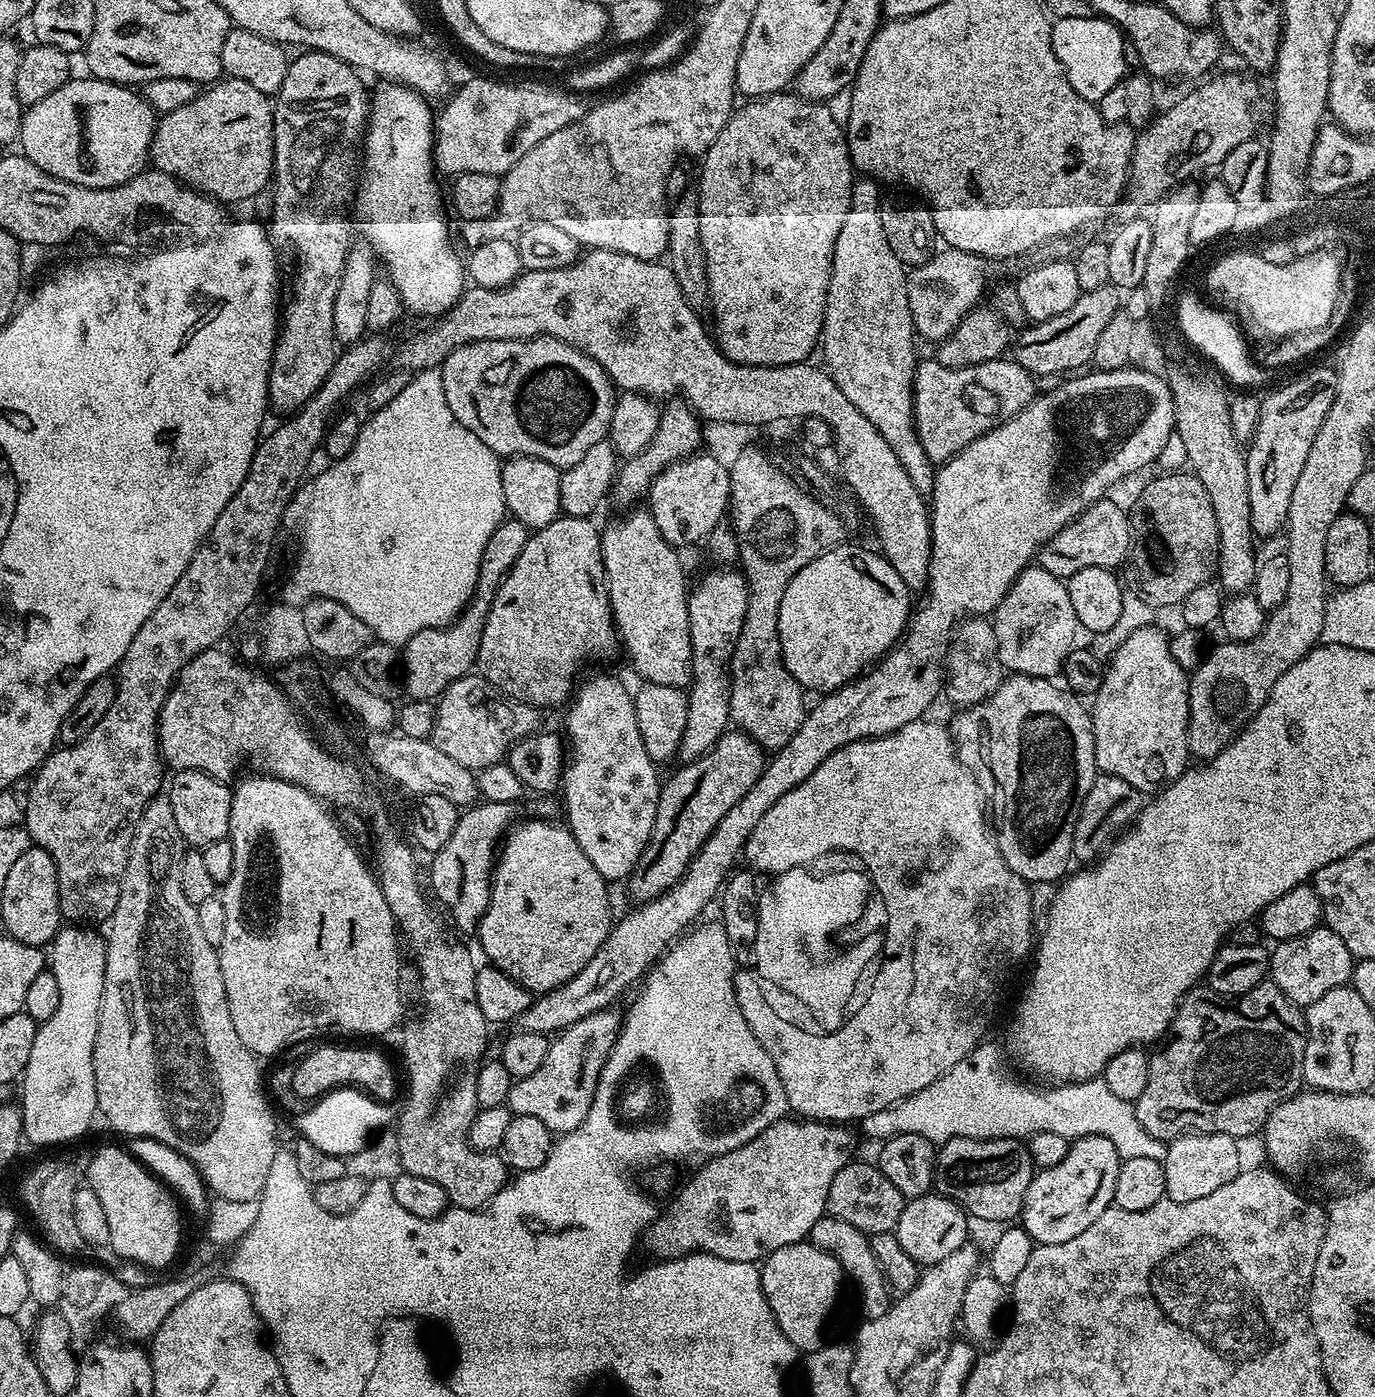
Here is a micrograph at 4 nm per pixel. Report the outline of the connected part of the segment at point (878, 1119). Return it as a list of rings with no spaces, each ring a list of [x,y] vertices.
[[[988,1043],[977,1044],[962,1062],[954,1062],[954,1066],[950,1066],[942,1078],[930,1082],[926,1090],[918,1090],[918,1094],[910,1094],[894,1106],[867,1116],[862,1122],[865,1134],[875,1142],[898,1134],[922,1134],[922,1138],[933,1142],[950,1138],[1018,1140],[1035,1132],[1062,1134],[1069,1142],[1081,1140],[1083,1136],[1101,1136],[1114,1145],[1121,1160],[1154,1158],[1162,1162],[1166,1158],[1168,1144],[1142,1130],[1135,1103],[1114,1095],[1103,1078],[1031,1088],[1026,1081],[1012,1076],[1002,1048],[1000,1053],[998,1045]]]

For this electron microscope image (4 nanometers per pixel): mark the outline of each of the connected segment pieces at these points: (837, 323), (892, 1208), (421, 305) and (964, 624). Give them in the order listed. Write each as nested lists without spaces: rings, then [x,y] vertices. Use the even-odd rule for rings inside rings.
[[[860,176],[852,183],[850,211],[839,231],[835,254],[832,255],[831,282],[827,287],[820,350],[824,352],[825,367],[842,394],[846,394],[846,398],[866,415],[889,442],[915,488],[921,494],[928,494],[932,491],[936,466],[927,458],[921,446],[913,418],[911,395],[918,357],[914,352],[916,331],[909,305],[907,271],[894,255],[884,233],[880,212],[882,199],[878,187],[879,183],[873,177]]]
[[[850,1162],[834,1174],[834,1182],[830,1182],[827,1215],[842,1218],[842,1222],[850,1222],[850,1226],[858,1226],[858,1230],[874,1234],[886,1234],[896,1231],[898,1218],[902,1218],[905,1198],[898,1194],[898,1189],[891,1184],[890,1178],[882,1174],[875,1164],[856,1164]]]
[[[391,82],[377,83],[375,92],[370,96],[370,107],[368,110],[368,123],[366,131],[362,137],[362,171],[358,176],[358,187],[354,193],[354,209],[356,208],[356,216],[364,223],[364,236],[366,241],[373,251],[376,252],[377,257],[388,267],[387,279],[396,288],[398,294],[401,296],[401,302],[409,313],[417,312],[420,316],[432,316],[431,318],[439,318],[445,312],[449,312],[455,304],[460,300],[460,295],[464,292],[466,287],[466,268],[456,257],[454,249],[448,245],[448,224],[444,221],[444,208],[446,212],[446,204],[440,201],[440,188],[436,185],[436,180],[432,177],[434,173],[433,163],[433,131],[434,131],[434,112],[428,109],[429,101],[421,96],[419,92],[413,88],[406,88],[402,84],[394,84]]]
[[[967,617],[963,619],[953,631],[949,641],[948,654],[945,660],[945,697],[956,704],[955,707],[972,707],[980,704],[989,694],[998,688],[1004,679],[1004,667],[997,656],[997,635],[994,634],[992,623],[985,617]]]

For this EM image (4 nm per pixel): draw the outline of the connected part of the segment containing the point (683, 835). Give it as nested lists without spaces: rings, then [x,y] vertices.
[[[729,730],[705,756],[685,763],[669,780],[663,781],[654,826],[638,858],[632,875],[627,877],[628,892],[637,905],[658,898],[686,874],[690,862],[700,853],[710,834],[730,814],[730,806],[758,782],[766,763],[765,749],[745,732]]]

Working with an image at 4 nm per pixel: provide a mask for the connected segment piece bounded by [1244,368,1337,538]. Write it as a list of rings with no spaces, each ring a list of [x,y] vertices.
[[[1312,368],[1301,376],[1293,378],[1289,384],[1276,388],[1268,397],[1260,400],[1260,417],[1256,433],[1246,448],[1244,461],[1246,462],[1246,482],[1250,486],[1250,518],[1257,537],[1272,536],[1283,529],[1288,522],[1290,500],[1293,497],[1294,486],[1301,477],[1302,466],[1306,463],[1306,456],[1314,445],[1315,435],[1331,410],[1335,400],[1336,375],[1332,368]]]

